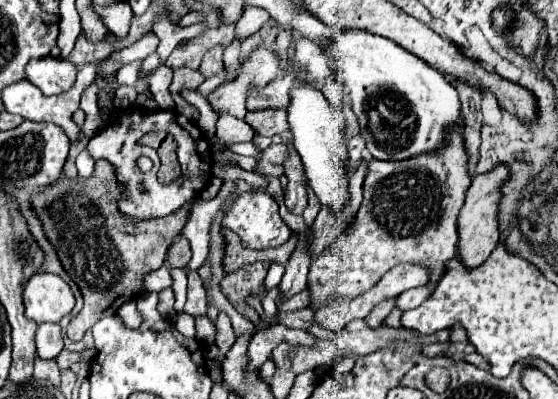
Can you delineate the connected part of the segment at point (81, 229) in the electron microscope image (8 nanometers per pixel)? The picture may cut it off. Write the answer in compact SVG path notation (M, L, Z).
M96 160L96 170L90 178L62 178L56 186L46 188L44 192L38 192L36 196L32 196L32 206L36 210L36 214L40 216L40 220L44 222L44 230L48 240L56 246L58 256L66 268L66 272L74 278L74 282L80 286L82 294L84 294L84 308L80 310L78 316L72 318L72 322L68 324L66 336L70 340L82 340L84 332L90 330L100 318L104 318L106 314L116 314L118 308L128 300L128 298L136 298L142 290L142 276L150 270L158 270L166 258L166 252L174 240L174 236L184 228L184 220L188 218L188 208L192 206L186 204L184 208L180 208L176 214L164 216L164 218L146 218L146 220L132 220L128 216L124 216L118 210L118 200L124 198L124 184L118 180L116 176L116 168L112 164L108 164L108 160Z

